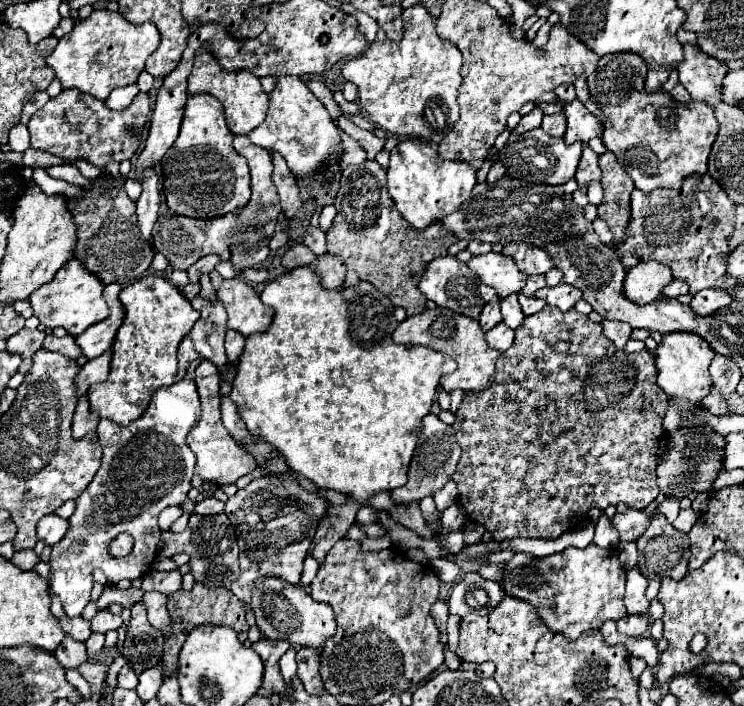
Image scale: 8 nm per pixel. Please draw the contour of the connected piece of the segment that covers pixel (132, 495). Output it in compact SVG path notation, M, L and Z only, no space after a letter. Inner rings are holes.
M184 378L168 388L158 388L148 410L132 424L118 426L112 420L100 420L96 432L104 452L102 464L88 488L76 498L70 528L64 538L52 546L50 556L50 592L60 598L68 616L80 616L90 602L92 572L96 568L104 570L106 578L114 578L114 584L124 578L136 580L152 568L162 532L158 514L168 506L180 506L190 490L196 456L188 448L186 436L198 418L200 400L196 382ZM132 506L148 508L142 508L142 512L132 518ZM122 532L134 538L134 550L126 558L114 558L110 554L110 542Z

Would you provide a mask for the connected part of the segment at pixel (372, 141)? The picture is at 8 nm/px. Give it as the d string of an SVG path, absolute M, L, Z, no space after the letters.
M340 116L338 124L340 124L340 128L342 128L344 132L348 132L348 134L366 150L368 160L374 160L374 156L384 148L384 142L386 142L384 138L376 138L372 132L358 128L358 126L356 126L354 122L350 122L346 116Z

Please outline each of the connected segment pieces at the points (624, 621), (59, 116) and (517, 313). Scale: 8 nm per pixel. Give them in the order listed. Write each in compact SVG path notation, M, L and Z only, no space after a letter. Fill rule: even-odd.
M628 614L618 620L618 632L628 636L644 636L648 630L648 616L646 614Z
M62 90L44 108L40 108L26 124L32 136L30 146L68 160L82 159L98 168L104 168L110 162L130 160L140 146L140 140L130 132L130 128L142 130L150 110L148 106L150 100L148 94L144 92L140 92L126 110L114 112L94 96L84 96L78 90Z
M510 296L510 298L502 298L502 302L500 302L504 324L510 326L512 330L520 328L520 322L524 322L524 312L520 310L520 304L516 298L518 296Z

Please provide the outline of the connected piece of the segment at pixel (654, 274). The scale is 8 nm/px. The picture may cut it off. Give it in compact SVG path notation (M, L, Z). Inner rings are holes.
M640 262L628 270L624 294L636 304L650 304L662 296L662 290L670 280L674 280L674 276L668 266L660 262Z

